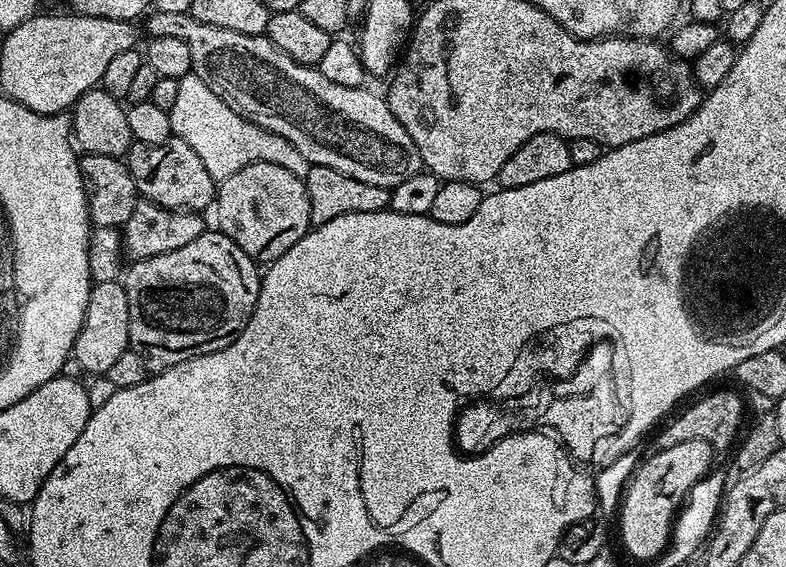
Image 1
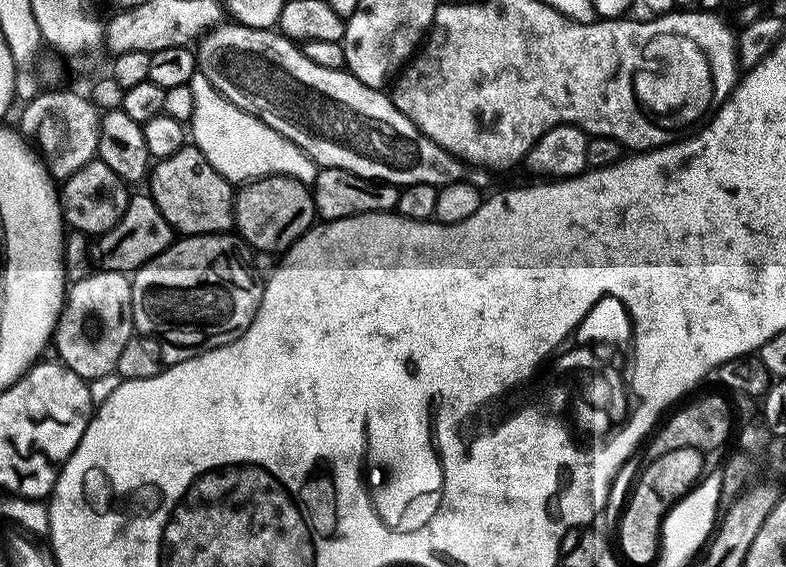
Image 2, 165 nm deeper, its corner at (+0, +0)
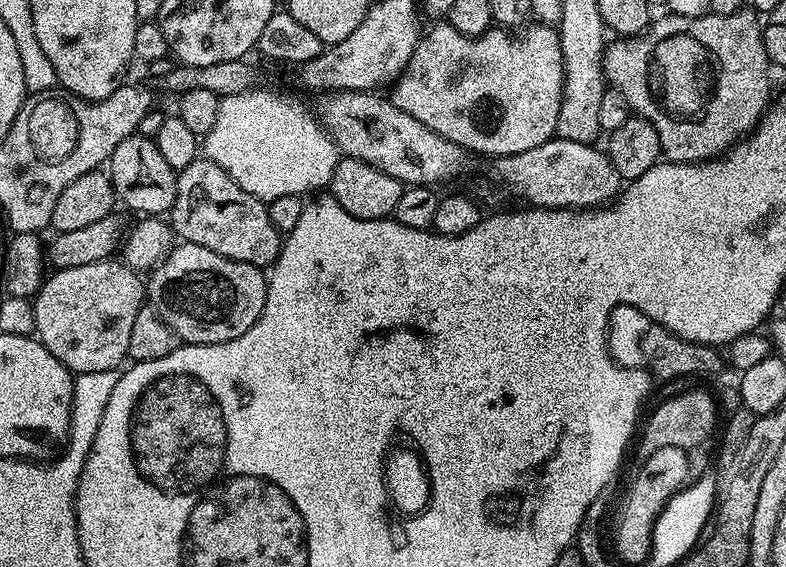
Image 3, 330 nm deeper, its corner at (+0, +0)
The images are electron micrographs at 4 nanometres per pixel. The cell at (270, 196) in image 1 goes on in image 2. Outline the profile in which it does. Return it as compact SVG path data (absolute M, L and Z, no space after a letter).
M262 176L238 192L238 236L260 252L283 253L317 219L312 189L289 176Z

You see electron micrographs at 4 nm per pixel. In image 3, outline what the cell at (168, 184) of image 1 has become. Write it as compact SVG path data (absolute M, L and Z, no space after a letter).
M197 158L179 169L170 227L185 244L206 246L227 260L246 262L261 270L276 263L282 247L282 233L268 216L268 204L242 190L222 166L207 158Z

